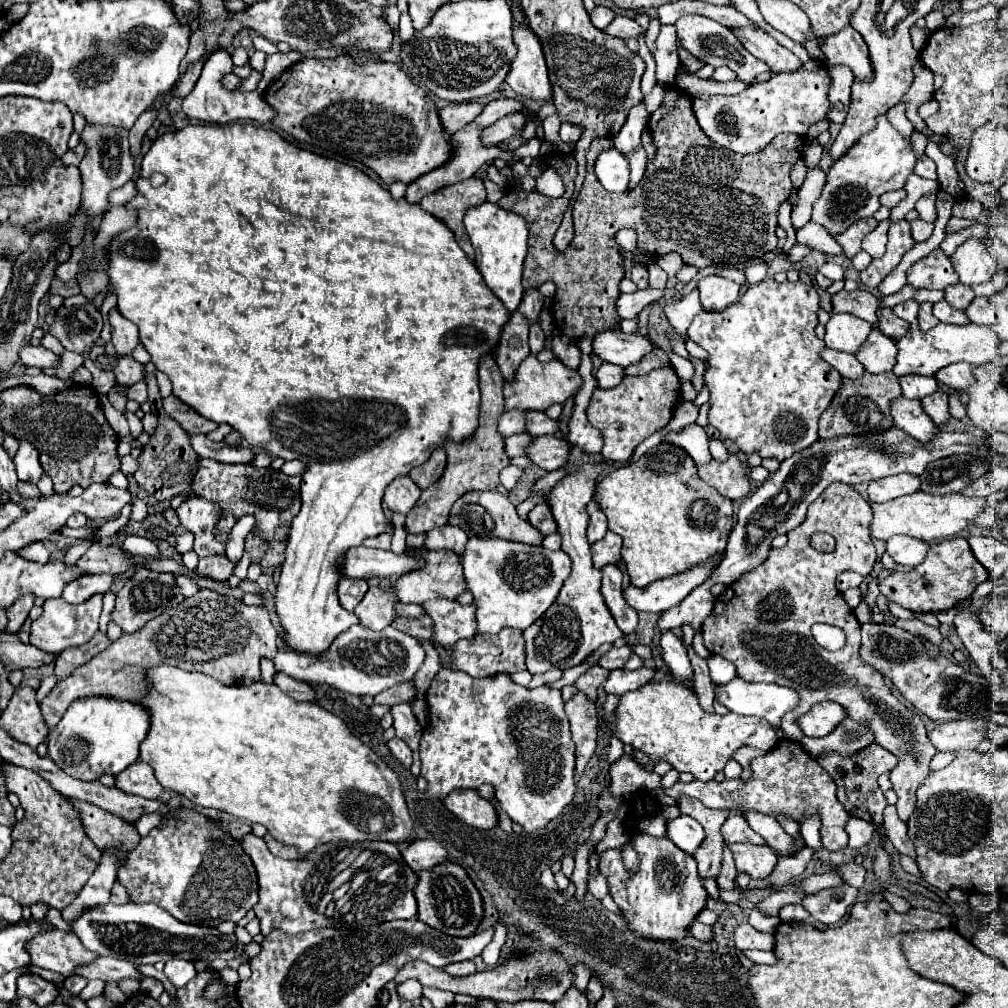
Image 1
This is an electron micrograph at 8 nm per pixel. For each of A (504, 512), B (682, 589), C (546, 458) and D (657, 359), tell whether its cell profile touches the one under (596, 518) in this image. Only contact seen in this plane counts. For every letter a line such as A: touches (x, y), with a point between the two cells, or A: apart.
A: apart
B: apart
C: apart
D: apart

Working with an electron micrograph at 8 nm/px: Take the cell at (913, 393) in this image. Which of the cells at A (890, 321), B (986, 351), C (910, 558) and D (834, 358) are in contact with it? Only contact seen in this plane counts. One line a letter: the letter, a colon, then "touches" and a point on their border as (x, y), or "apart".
A: apart
B: touches (916, 373)
C: apart
D: apart

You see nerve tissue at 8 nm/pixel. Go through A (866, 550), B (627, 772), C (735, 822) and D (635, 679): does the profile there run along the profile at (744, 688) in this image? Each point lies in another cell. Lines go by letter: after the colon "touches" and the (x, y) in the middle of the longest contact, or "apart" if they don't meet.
A: touches (779, 685)
B: apart
C: apart
D: apart

